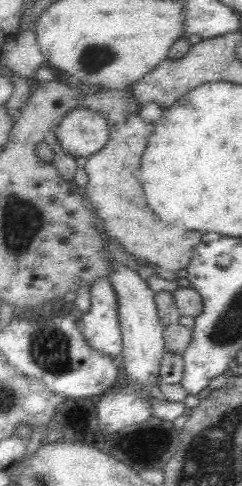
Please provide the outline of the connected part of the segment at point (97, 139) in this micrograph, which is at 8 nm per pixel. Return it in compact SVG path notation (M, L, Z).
M78 106L69 110L52 132L66 154L89 157L108 142L110 126L99 112Z

